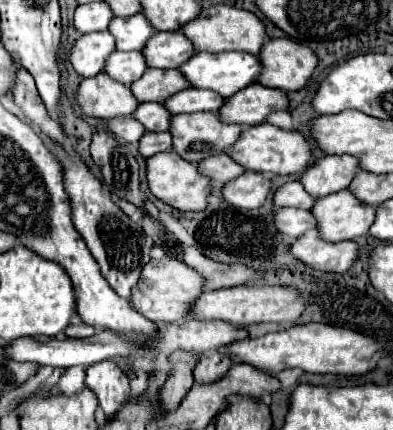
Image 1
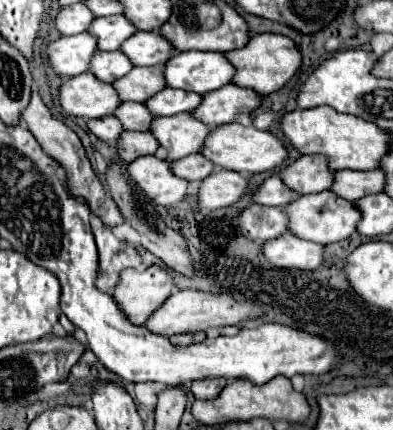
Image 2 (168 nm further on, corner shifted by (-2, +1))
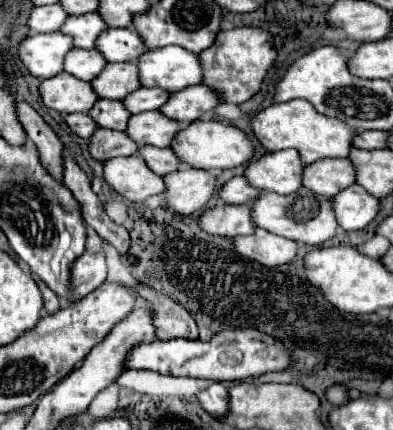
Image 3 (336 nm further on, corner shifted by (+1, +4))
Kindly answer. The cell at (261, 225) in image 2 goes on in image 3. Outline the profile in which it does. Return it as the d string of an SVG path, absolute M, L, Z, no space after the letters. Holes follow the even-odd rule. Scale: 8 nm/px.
M218 205L200 217L200 227L212 235L224 237L252 235L256 229L250 205Z

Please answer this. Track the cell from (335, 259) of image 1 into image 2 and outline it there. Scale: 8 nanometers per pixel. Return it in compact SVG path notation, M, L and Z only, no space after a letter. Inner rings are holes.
M289 232L269 240L261 248L267 262L279 268L299 268L299 270L313 270L323 264L323 246L301 240Z

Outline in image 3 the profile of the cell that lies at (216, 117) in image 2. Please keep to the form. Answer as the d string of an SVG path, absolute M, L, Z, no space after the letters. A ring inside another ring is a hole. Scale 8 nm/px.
M194 85L186 87L184 91L172 93L168 101L170 103L166 103L160 111L170 119L178 119L188 125L192 121L198 121L204 113L214 111L222 103L222 97L216 95L212 87Z

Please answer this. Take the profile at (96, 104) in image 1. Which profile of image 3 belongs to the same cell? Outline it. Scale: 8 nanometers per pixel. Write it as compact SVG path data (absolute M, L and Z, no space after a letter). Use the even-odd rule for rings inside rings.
M58 73L52 79L44 79L40 85L40 95L46 107L56 109L62 115L68 113L88 113L98 101L90 83L74 79L74 75Z

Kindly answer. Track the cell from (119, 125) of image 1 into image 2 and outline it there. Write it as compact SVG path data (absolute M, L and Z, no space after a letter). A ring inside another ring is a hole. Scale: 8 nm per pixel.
M103 116L97 120L87 120L87 128L103 142L115 144L121 134L121 124L113 116Z

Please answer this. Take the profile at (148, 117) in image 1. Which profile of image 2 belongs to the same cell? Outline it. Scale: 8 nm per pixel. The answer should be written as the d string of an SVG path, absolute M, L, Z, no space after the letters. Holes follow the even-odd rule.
M121 102L113 116L121 122L123 130L149 130L149 122L153 120L153 116L149 114L149 110L145 110L143 104L137 102Z

